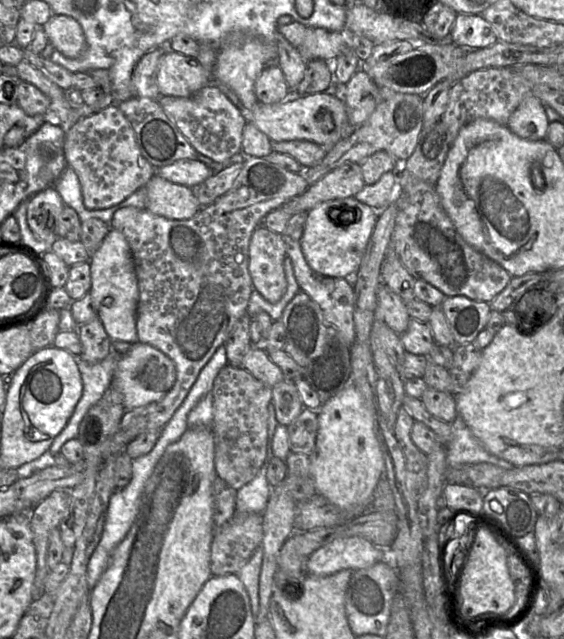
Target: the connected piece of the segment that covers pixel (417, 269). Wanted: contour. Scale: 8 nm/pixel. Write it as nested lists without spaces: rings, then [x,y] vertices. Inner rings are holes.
[[[419,181],[408,190],[402,190],[397,208],[391,243],[402,264],[415,279],[426,281],[446,297],[465,296],[471,300],[488,303],[508,285],[512,276],[501,265],[469,245],[457,232],[441,205],[435,184]]]

